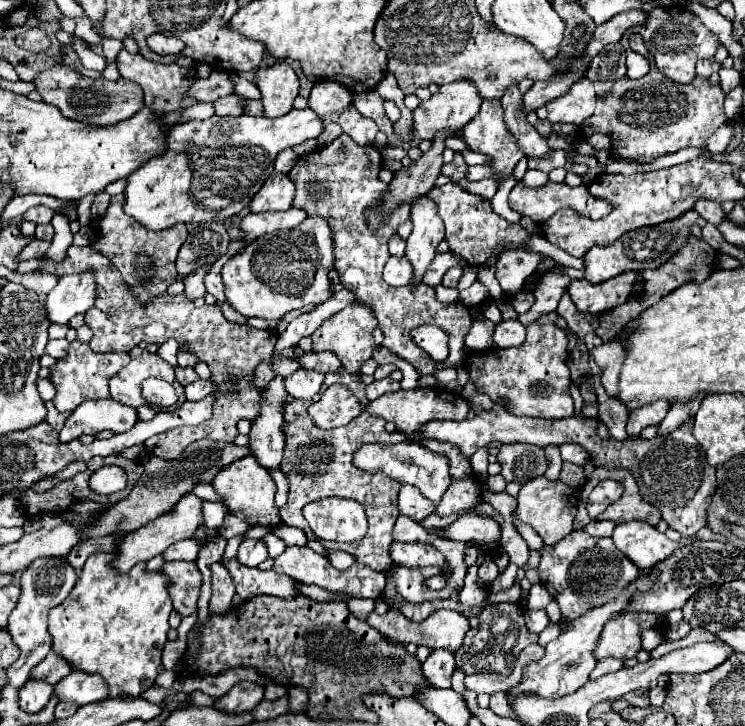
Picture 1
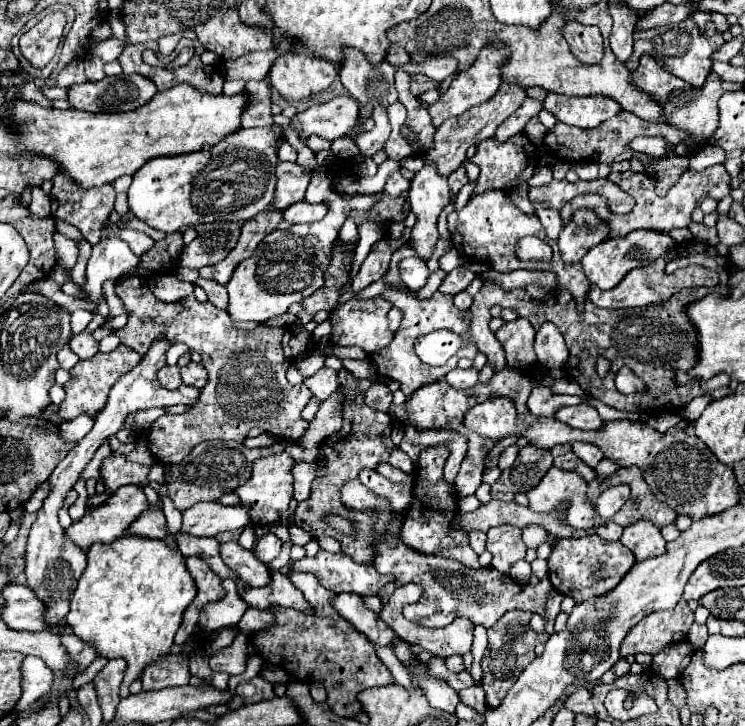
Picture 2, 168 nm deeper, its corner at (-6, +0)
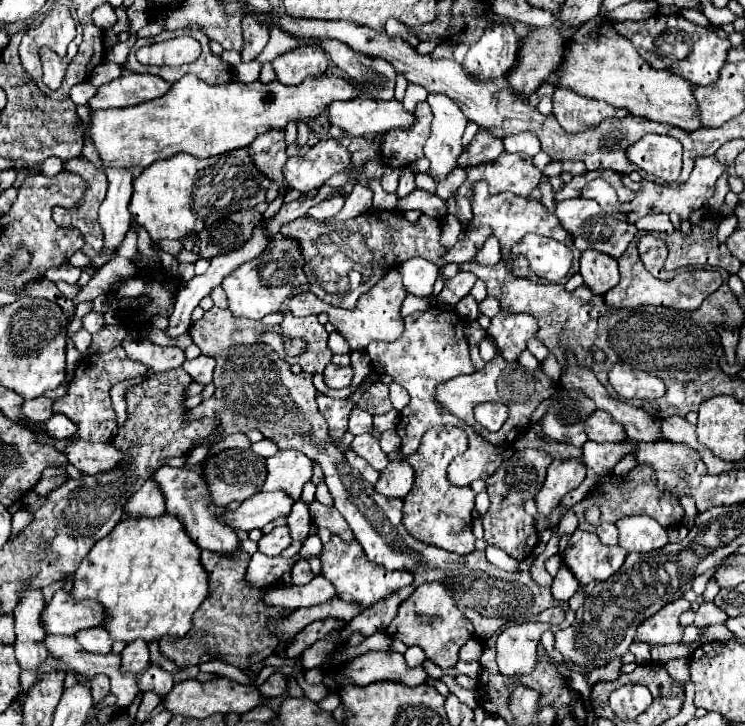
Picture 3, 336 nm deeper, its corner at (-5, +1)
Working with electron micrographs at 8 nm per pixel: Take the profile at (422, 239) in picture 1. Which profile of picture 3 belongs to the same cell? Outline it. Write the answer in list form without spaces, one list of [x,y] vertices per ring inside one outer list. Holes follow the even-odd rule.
[[[431,93],[427,103],[435,117],[431,123],[431,137],[425,143],[425,157],[431,161],[431,169],[437,175],[435,181],[441,181],[453,171],[453,163],[463,149],[461,137],[467,117],[459,105],[443,93]]]

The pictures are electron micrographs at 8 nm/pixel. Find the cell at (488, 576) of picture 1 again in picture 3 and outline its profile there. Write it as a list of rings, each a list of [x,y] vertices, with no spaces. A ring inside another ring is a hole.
[[[437,425],[431,427],[425,435],[423,441],[417,449],[417,453],[405,457],[401,453],[401,449],[393,451],[387,455],[389,461],[405,461],[413,467],[415,471],[415,483],[413,489],[409,491],[409,495],[403,501],[403,523],[405,529],[429,543],[429,545],[437,545],[445,551],[451,553],[459,553],[459,555],[467,555],[471,553],[475,547],[475,535],[471,531],[471,523],[473,523],[473,509],[475,509],[475,493],[471,487],[455,487],[449,483],[447,479],[447,467],[453,461],[455,455],[461,455],[467,449],[467,435],[463,429],[453,427],[453,425]]]

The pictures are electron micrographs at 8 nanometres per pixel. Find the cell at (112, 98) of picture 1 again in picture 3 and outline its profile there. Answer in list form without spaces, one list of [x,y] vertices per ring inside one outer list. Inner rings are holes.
[[[123,73],[119,79],[97,89],[91,99],[91,109],[113,109],[113,107],[131,107],[151,99],[165,95],[171,89],[161,77],[155,75],[139,75],[139,73]]]

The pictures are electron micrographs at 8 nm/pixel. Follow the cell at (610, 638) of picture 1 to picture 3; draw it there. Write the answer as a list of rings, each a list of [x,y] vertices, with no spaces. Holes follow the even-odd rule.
[[[677,599],[669,605],[665,605],[653,619],[645,619],[641,627],[637,629],[637,639],[649,645],[669,645],[669,643],[679,643],[683,637],[683,629],[679,625],[679,615],[687,611],[691,603],[687,599]]]

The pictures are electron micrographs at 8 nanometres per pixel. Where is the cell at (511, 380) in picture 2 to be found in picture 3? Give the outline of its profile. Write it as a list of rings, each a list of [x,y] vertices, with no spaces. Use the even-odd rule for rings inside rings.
[[[497,355],[495,359],[491,359],[481,371],[475,371],[471,375],[461,375],[455,377],[447,383],[443,383],[441,387],[437,387],[437,401],[443,403],[443,407],[457,415],[459,419],[463,419],[467,425],[475,427],[475,431],[487,439],[493,445],[503,445],[505,441],[515,441],[525,429],[529,429],[529,417],[531,413],[539,407],[541,401],[549,399],[557,389],[557,383],[553,379],[549,379],[543,369],[539,367],[537,371],[527,371],[525,367],[521,367],[519,363],[513,361],[505,361],[501,355]],[[485,401],[499,401],[505,403],[509,407],[509,423],[505,423],[505,427],[501,427],[501,431],[497,433],[487,433],[473,417],[473,407]]]

